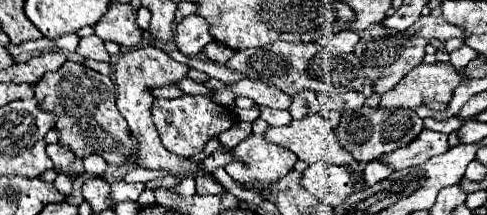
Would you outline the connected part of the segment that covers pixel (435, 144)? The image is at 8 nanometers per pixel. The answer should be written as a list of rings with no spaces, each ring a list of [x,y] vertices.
[[[422,130],[414,138],[414,142],[410,142],[406,148],[382,154],[376,160],[382,160],[386,166],[390,166],[396,172],[410,168],[410,166],[418,166],[426,158],[432,158],[434,154],[442,154],[448,148],[450,146],[448,146],[448,136],[446,134],[434,132],[434,130]]]

